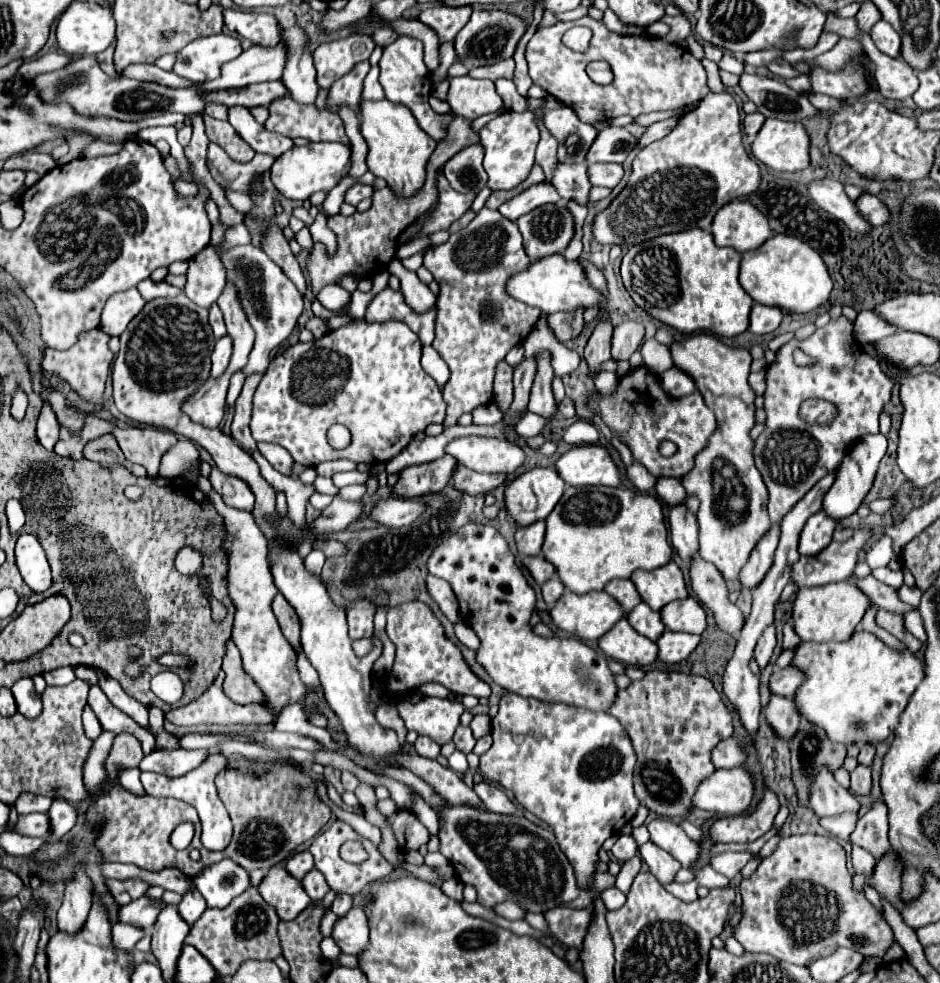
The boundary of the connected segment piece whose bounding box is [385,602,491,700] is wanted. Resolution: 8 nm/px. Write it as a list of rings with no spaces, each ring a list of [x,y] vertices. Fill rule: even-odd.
[[[409,602],[409,604],[401,604],[401,608],[391,608],[387,612],[387,634],[397,648],[393,672],[387,682],[387,692],[385,692],[389,700],[391,698],[401,700],[405,698],[405,692],[411,692],[419,684],[433,682],[433,680],[443,684],[445,688],[449,688],[453,694],[459,694],[459,696],[471,694],[471,696],[483,698],[491,694],[489,684],[479,680],[469,670],[459,648],[445,638],[445,630],[441,622],[433,616],[429,606],[421,602]]]

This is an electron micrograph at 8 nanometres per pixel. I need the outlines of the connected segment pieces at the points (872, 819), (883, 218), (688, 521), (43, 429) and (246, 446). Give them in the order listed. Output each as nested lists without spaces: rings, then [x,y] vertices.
[[[875,802],[873,808],[857,820],[855,830],[851,832],[851,842],[869,850],[875,858],[889,848],[887,842],[887,806]]]
[[[861,194],[855,200],[855,206],[857,206],[859,214],[865,218],[865,222],[869,222],[871,226],[881,226],[881,224],[889,222],[887,206],[873,194]]]
[[[677,504],[669,512],[669,528],[671,528],[671,542],[683,560],[689,560],[699,550],[697,540],[697,516],[689,512],[683,504]]]
[[[45,402],[41,406],[39,422],[37,422],[37,438],[47,450],[53,450],[55,442],[59,440],[59,422],[57,422],[57,416],[49,402]]]
[[[253,376],[253,380],[245,380],[245,386],[235,402],[235,416],[233,416],[233,424],[231,424],[231,436],[233,440],[247,452],[251,454],[253,450],[257,450],[257,442],[251,436],[249,430],[249,422],[251,422],[251,400],[253,400],[253,392],[259,384],[261,376]]]

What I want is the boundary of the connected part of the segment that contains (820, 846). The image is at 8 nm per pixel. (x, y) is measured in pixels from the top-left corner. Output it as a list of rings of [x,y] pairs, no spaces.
[[[803,834],[783,838],[777,850],[763,858],[757,870],[741,880],[741,920],[733,928],[737,938],[747,952],[765,952],[777,960],[785,960],[797,966],[809,966],[813,960],[829,956],[835,948],[845,946],[861,952],[863,956],[885,956],[893,944],[893,930],[885,918],[873,908],[873,904],[861,894],[857,896],[851,888],[851,874],[845,866],[843,846],[819,834]]]

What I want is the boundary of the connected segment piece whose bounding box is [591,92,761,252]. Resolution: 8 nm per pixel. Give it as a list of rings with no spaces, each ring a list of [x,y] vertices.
[[[711,92],[697,108],[681,116],[665,138],[635,156],[629,184],[593,218],[593,238],[599,244],[617,244],[627,252],[631,246],[655,236],[691,228],[709,230],[719,208],[755,192],[759,184],[761,168],[745,152],[737,102],[729,92]]]

